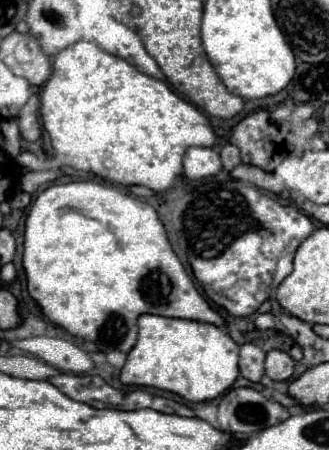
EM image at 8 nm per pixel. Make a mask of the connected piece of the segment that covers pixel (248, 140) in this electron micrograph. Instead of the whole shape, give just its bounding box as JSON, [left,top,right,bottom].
[230,111,278,169]

